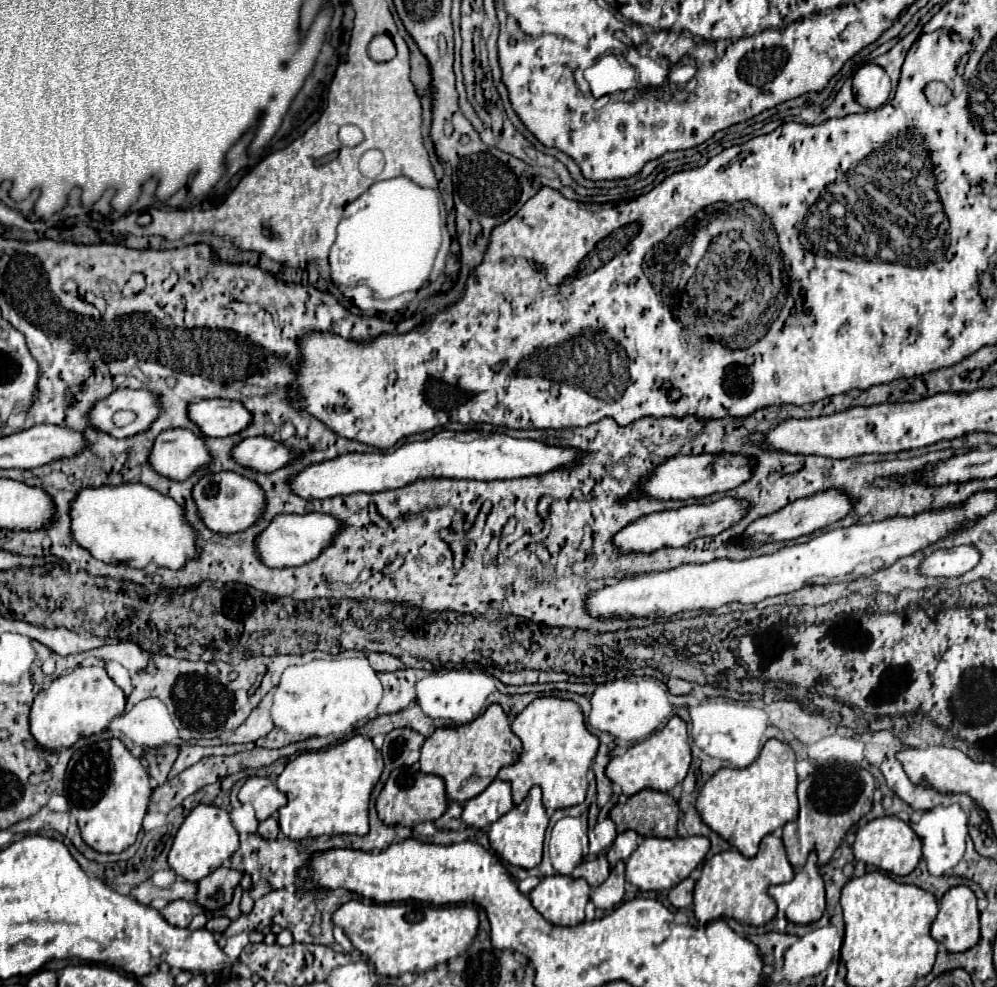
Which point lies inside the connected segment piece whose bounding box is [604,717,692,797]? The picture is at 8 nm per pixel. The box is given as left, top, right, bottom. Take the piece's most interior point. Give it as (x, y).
(660, 761)

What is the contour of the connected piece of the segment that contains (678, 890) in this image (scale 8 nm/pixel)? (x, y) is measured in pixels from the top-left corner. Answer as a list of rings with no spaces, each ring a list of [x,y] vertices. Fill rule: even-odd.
[[[688,877],[682,883],[678,883],[674,889],[670,889],[668,893],[668,901],[672,903],[672,907],[676,909],[684,909],[692,905],[692,891],[694,891],[694,881]]]

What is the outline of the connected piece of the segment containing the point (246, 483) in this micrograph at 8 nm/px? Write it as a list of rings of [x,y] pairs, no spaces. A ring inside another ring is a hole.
[[[232,471],[204,475],[196,483],[192,495],[194,495],[194,501],[198,505],[198,511],[204,519],[204,523],[212,531],[222,533],[222,535],[240,533],[244,529],[252,527],[264,513],[264,489],[256,481],[242,477],[238,473],[232,473]]]

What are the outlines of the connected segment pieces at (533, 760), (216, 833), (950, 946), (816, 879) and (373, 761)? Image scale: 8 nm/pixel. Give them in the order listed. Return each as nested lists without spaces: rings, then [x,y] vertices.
[[[538,697],[514,719],[512,731],[522,741],[522,753],[514,765],[500,769],[498,779],[512,785],[514,803],[522,803],[528,791],[538,785],[542,789],[542,803],[546,809],[556,811],[580,805],[588,789],[586,773],[600,745],[598,737],[586,729],[580,707],[568,699]]]
[[[198,805],[196,809],[192,809],[192,813],[176,833],[174,845],[168,855],[168,865],[182,879],[196,883],[218,869],[226,859],[230,859],[238,851],[238,847],[238,831],[232,827],[228,813],[214,805]]]
[[[952,887],[938,903],[940,913],[932,923],[930,935],[946,947],[948,953],[972,949],[980,939],[976,895],[970,887]]]
[[[810,853],[808,855],[808,863],[794,875],[794,879],[790,883],[784,883],[784,885],[774,885],[770,887],[770,897],[776,901],[778,905],[778,911],[786,915],[788,921],[792,923],[800,923],[800,925],[806,925],[806,923],[814,923],[822,917],[824,913],[824,881],[818,873],[818,857],[816,853]]]
[[[354,735],[328,749],[300,753],[276,781],[276,787],[288,797],[286,807],[278,811],[282,833],[292,841],[320,835],[366,835],[370,793],[382,769],[384,759],[380,751],[362,735]]]

